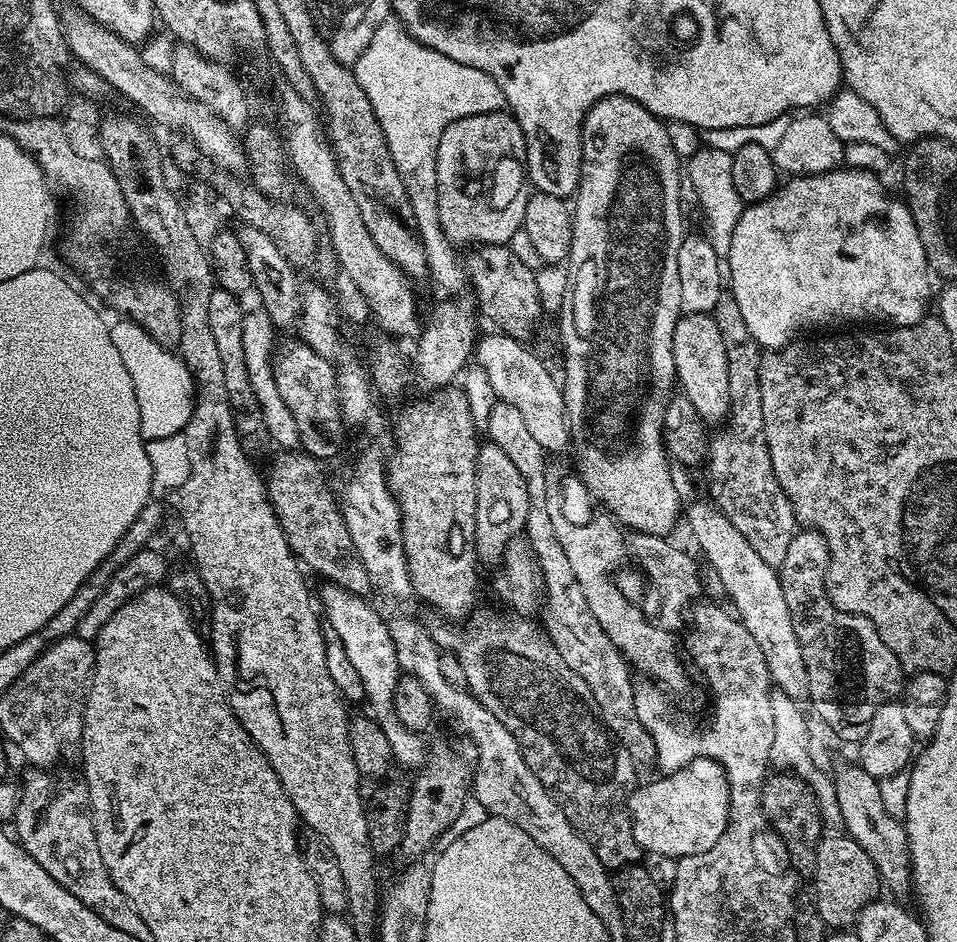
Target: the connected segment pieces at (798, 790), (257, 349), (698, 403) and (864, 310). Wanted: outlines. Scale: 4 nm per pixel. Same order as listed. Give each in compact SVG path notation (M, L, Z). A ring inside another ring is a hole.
M780 770L775 774L769 775L760 789L760 808L772 829L779 834L788 863L801 877L812 878L815 874L816 844L826 832L826 821L820 804L812 787L805 780L787 770Z
M261 306L245 311L242 322L242 351L246 357L246 374L250 374L250 390L258 398L260 413L264 419L264 432L272 435L272 440L284 450L292 450L300 443L298 426L294 426L294 418L290 410L286 410L286 402L282 402L282 394L278 394L278 385L274 382L272 354L278 343L278 329L271 321L270 315ZM277 335L277 336L276 336Z
M707 312L681 315L674 326L674 366L679 391L692 403L694 410L698 410L705 425L723 425L728 419L732 399L726 342L722 342L722 330L718 330L715 315Z
M839 166L820 175L793 175L785 179L785 184L783 181L768 199L745 207L734 229L726 257L726 276L727 279L728 276L732 279L730 294L742 309L742 319L746 321L750 334L760 344L761 349L784 348L803 333L800 332L803 328L828 328L831 324L856 324L859 320L885 320L885 325L901 328L924 319L929 311L928 295L932 292L932 284L928 281L930 269L926 254L922 250L922 238L918 238L918 226L907 203L903 199L895 200L894 197L888 196L887 190L880 185L880 179L879 175L847 166Z

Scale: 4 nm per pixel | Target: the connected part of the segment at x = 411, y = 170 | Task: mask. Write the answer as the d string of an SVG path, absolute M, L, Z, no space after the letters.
M395 18L386 19L375 31L374 38L371 39L370 46L366 47L362 58L358 58L358 62L354 65L356 73L356 81L362 86L362 90L366 90L366 98L370 98L370 106L374 110L374 114L378 118L378 122L382 126L382 134L386 134L386 146L390 146L390 154L394 158L394 166L398 170L398 174L402 178L402 182L408 191L408 201L412 207L412 222L416 230L416 235L420 238L420 245L424 251L424 262L426 265L427 275L432 275L432 280L441 288L444 294L460 294L466 288L466 272L462 267L462 260L456 257L457 249L446 238L446 234L442 230L442 222L438 218L438 178L436 177L436 147L442 138L442 134L446 130L446 126L450 126L450 122L461 120L467 116L477 116L478 114L486 114L487 112L498 112L505 107L504 95L502 90L498 90L498 82L494 82L494 78L490 78L490 74L486 74L482 70L478 70L474 66L466 66L462 62L454 62L454 58L446 58L446 54L438 54L438 50L430 50L426 46L422 46L422 42L418 42L408 33L403 24Z

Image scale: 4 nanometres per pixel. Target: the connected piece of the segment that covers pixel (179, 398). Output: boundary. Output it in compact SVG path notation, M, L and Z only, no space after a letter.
M149 333L144 335L144 348L120 348L138 398L140 436L146 442L170 437L184 428L195 404L192 374L179 355L169 350Z

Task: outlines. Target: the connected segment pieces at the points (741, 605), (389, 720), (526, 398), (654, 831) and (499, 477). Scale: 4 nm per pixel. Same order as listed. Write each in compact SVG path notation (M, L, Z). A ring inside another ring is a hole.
M715 503L687 505L686 520L688 528L705 556L707 567L713 568L722 578L724 596L732 599L731 607L735 615L750 630L754 642L762 649L762 658L766 658L768 676L779 691L786 693L789 698L797 702L809 699L814 688L814 680L810 675L810 668L804 665L804 648L800 645L801 633L794 630L794 622L790 622L790 609L786 606L786 594L782 594L782 582L777 569L762 562L746 542L742 534L734 527L734 522L726 518L726 514L716 507Z
M331 582L325 583L324 588L318 592L320 598L320 606L327 622L327 625L333 630L337 631L338 638L342 641L342 646L345 647L346 656L353 663L358 676L363 682L364 697L367 704L369 703L374 713L377 724L382 727L382 732L386 735L387 742L390 744L393 761L399 766L402 765L406 768L419 769L427 759L427 751L420 750L421 737L412 732L408 727L404 726L396 717L396 710L392 706L393 694L396 693L397 682L400 677L401 667L397 662L397 652L394 650L393 639L390 638L387 621L385 617L380 616L362 597L359 593L350 592L344 587L333 584Z
M493 332L486 337L484 335L475 345L474 360L486 371L487 381L490 382L493 395L503 404L514 406L522 418L525 419L525 425L529 433L537 439L538 444L544 448L547 453L566 452L571 443L568 421L565 418L565 400L563 387L559 381L552 376L547 366L530 350L525 343L514 339L501 332Z
M694 758L694 762L659 778L661 780L641 783L633 788L632 795L628 798L628 816L632 819L632 833L638 846L645 853L653 852L656 856L672 856L671 858L706 854L706 850L710 850L710 846L722 838L728 825L730 786L722 766L710 758Z
M484 442L476 455L476 555L479 563L499 565L504 552L523 533L528 513L528 491L518 466L496 444Z

